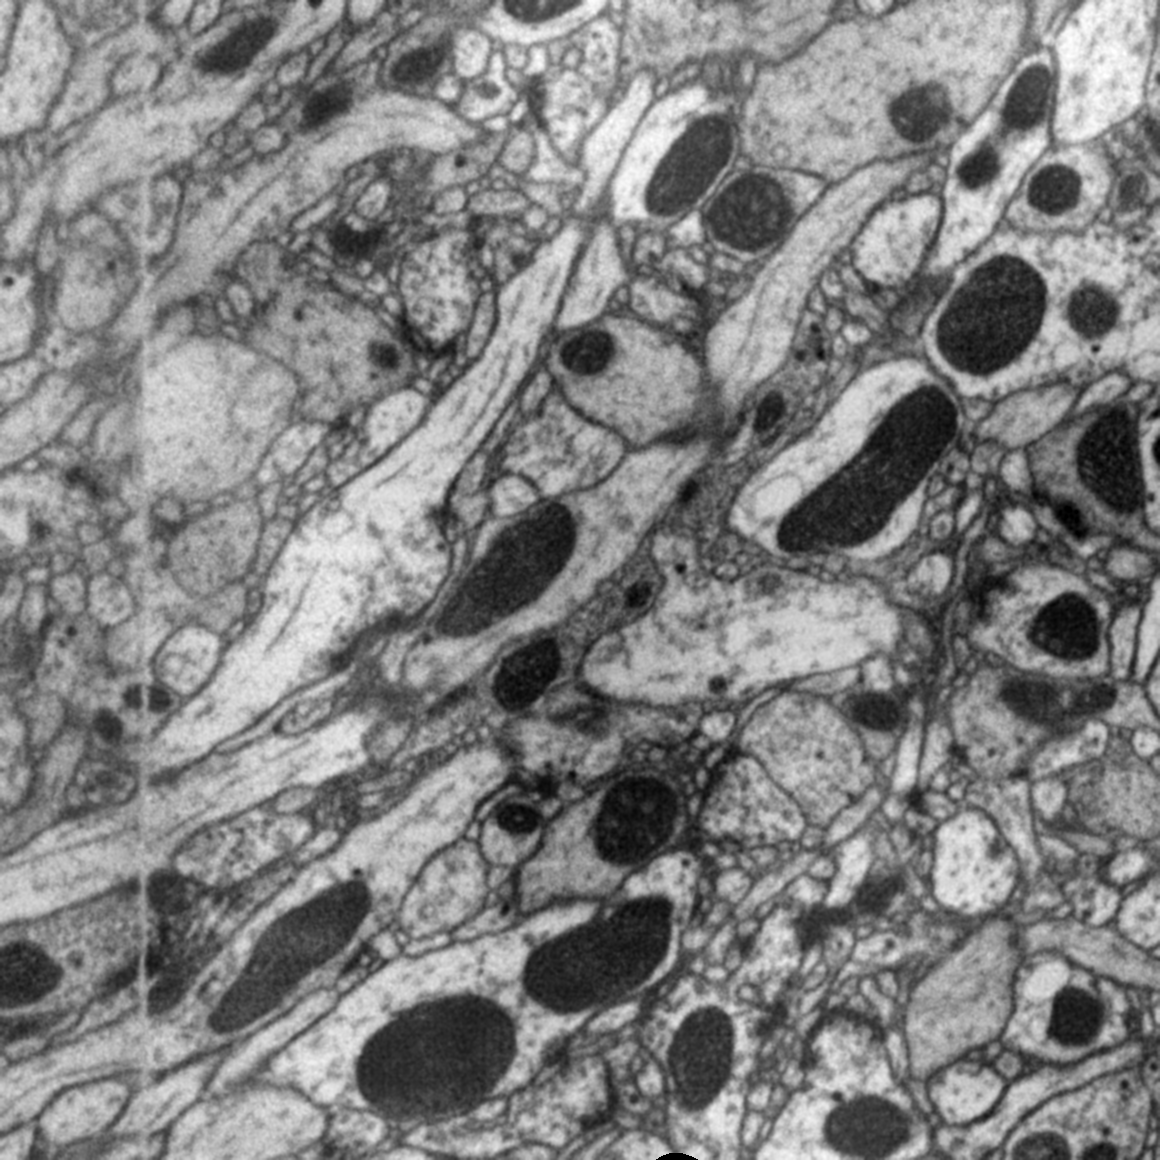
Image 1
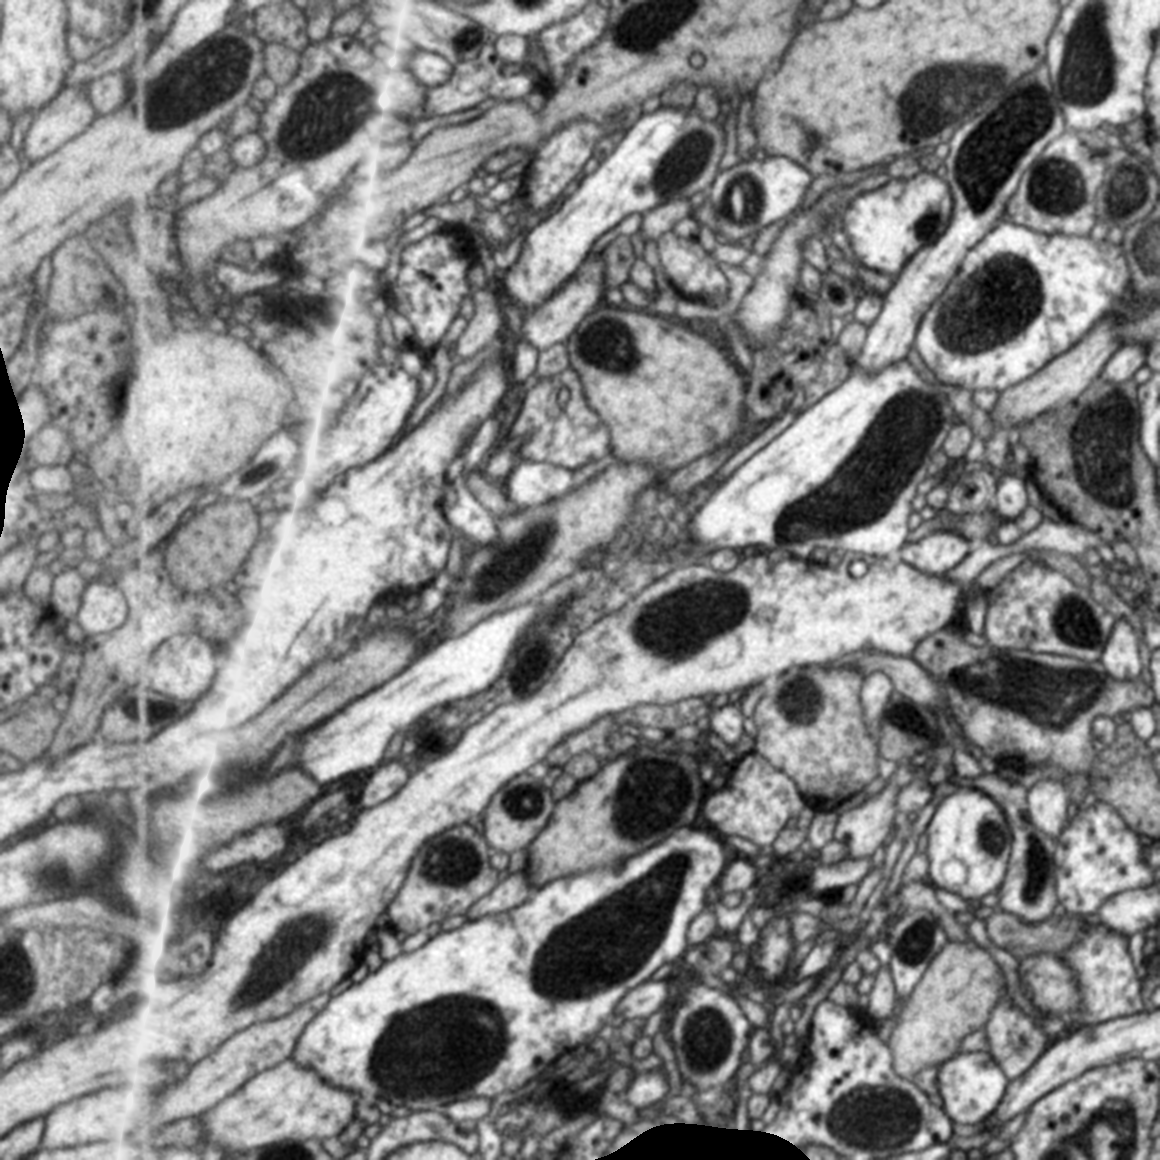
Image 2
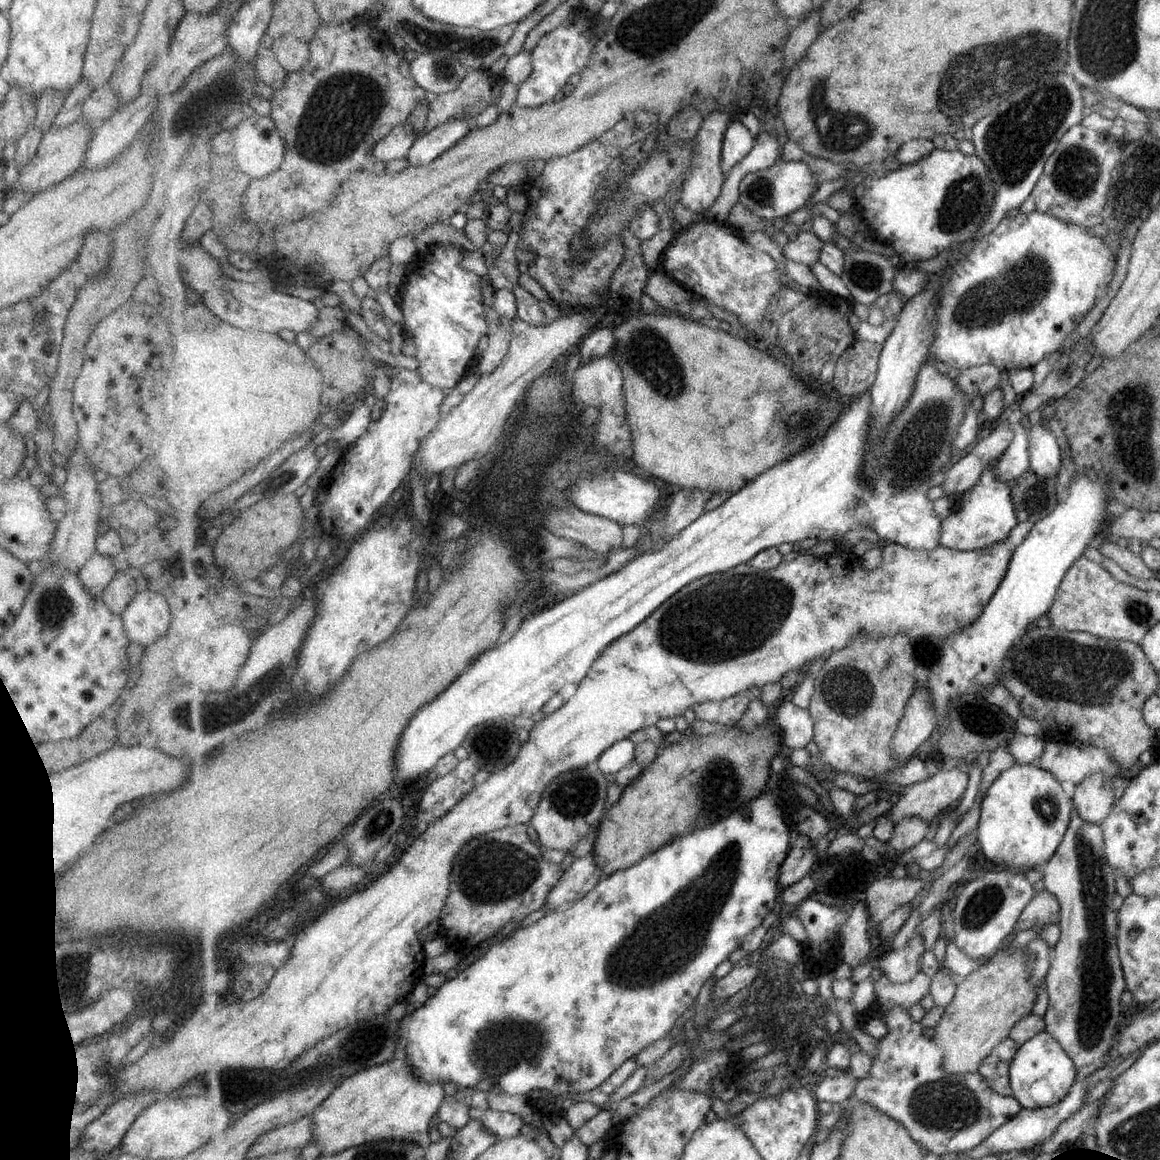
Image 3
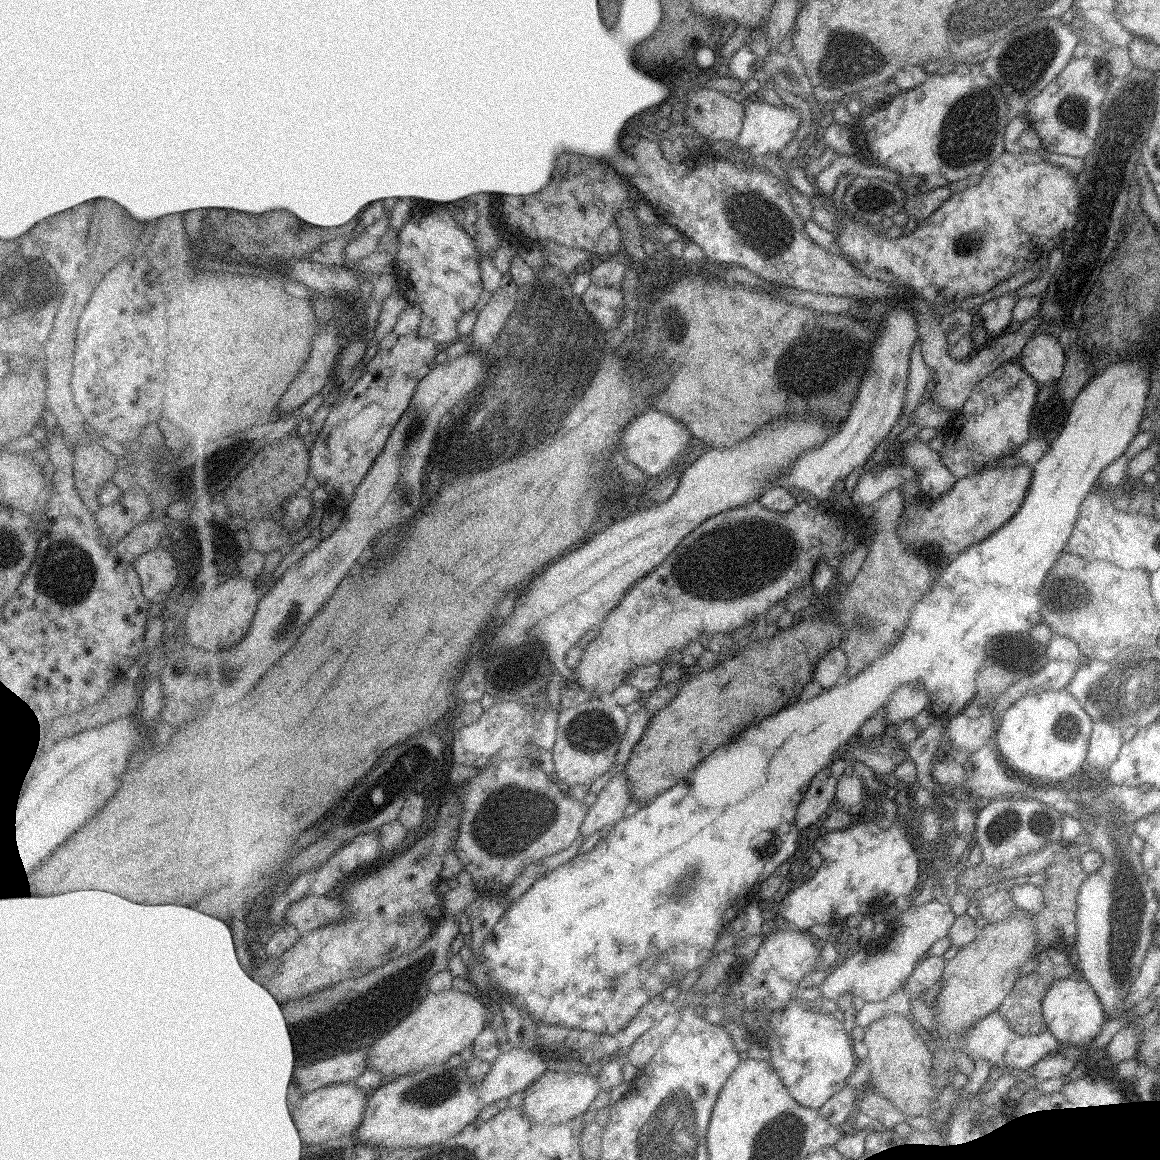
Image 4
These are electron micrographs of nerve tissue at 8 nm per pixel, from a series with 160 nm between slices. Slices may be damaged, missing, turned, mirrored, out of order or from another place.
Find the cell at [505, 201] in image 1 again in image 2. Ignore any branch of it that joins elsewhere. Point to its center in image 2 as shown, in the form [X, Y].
[462, 213]

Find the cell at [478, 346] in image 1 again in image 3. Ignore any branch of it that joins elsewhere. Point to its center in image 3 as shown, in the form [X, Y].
[501, 334]

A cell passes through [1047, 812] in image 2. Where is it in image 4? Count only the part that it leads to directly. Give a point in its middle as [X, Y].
[1105, 739]

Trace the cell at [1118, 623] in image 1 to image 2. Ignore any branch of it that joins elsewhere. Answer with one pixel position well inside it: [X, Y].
[1120, 656]

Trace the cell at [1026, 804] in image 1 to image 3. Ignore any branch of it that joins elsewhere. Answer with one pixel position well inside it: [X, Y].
[1085, 978]

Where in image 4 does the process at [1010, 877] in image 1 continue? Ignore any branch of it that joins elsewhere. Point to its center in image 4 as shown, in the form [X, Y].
[1045, 735]

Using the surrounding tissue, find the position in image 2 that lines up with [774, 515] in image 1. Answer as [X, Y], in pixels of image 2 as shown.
[776, 506]

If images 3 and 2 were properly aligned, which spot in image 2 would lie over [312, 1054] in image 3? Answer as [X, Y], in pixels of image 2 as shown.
[245, 1035]

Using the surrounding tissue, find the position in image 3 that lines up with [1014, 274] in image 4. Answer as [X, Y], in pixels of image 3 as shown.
[1008, 346]

